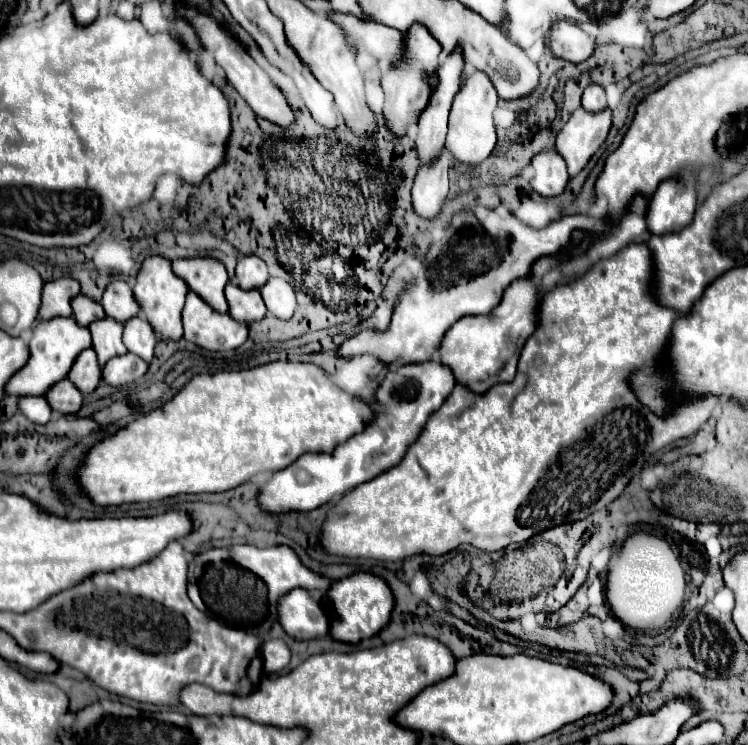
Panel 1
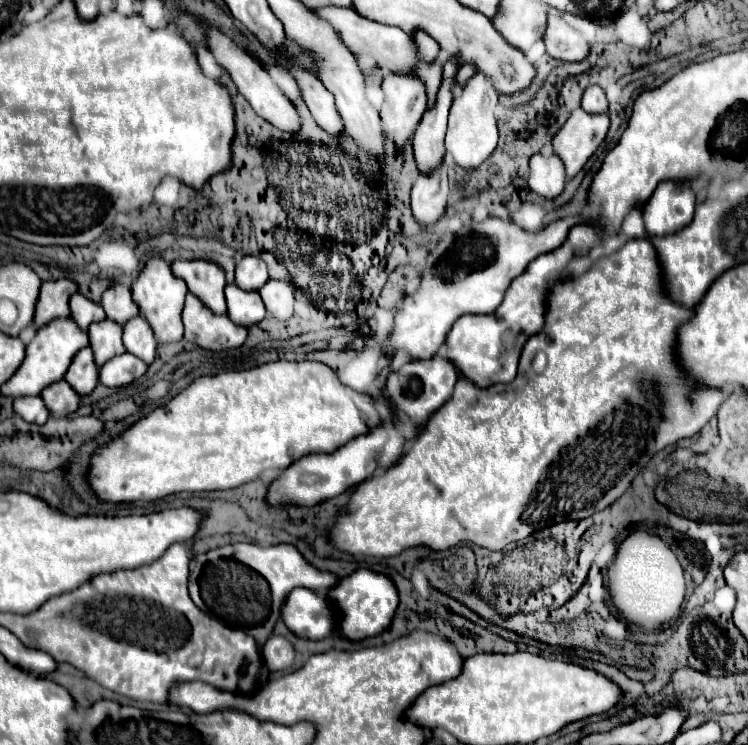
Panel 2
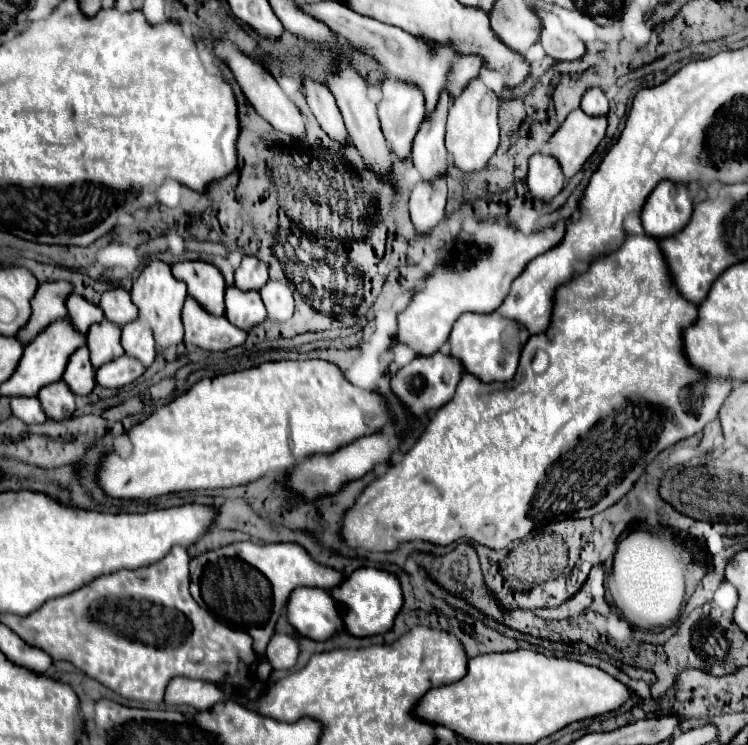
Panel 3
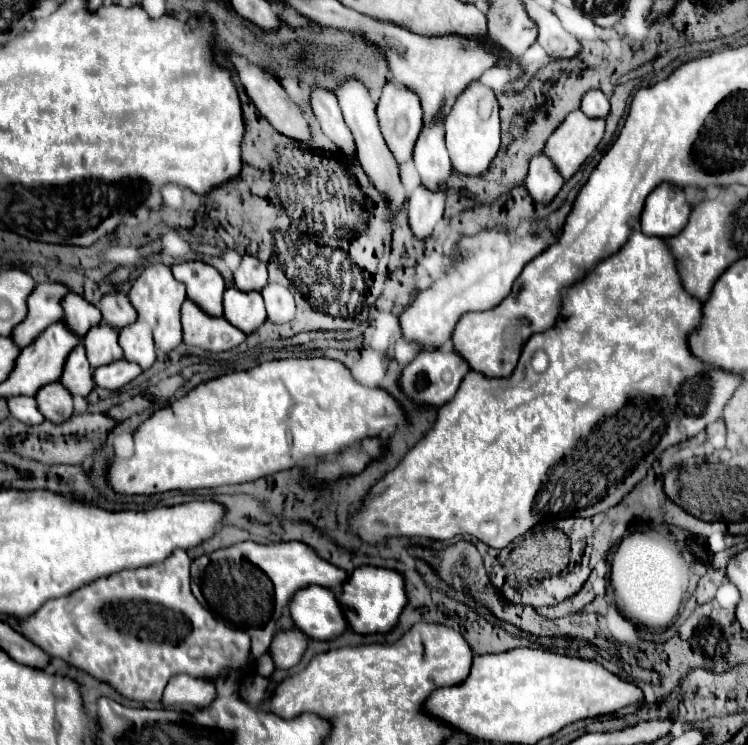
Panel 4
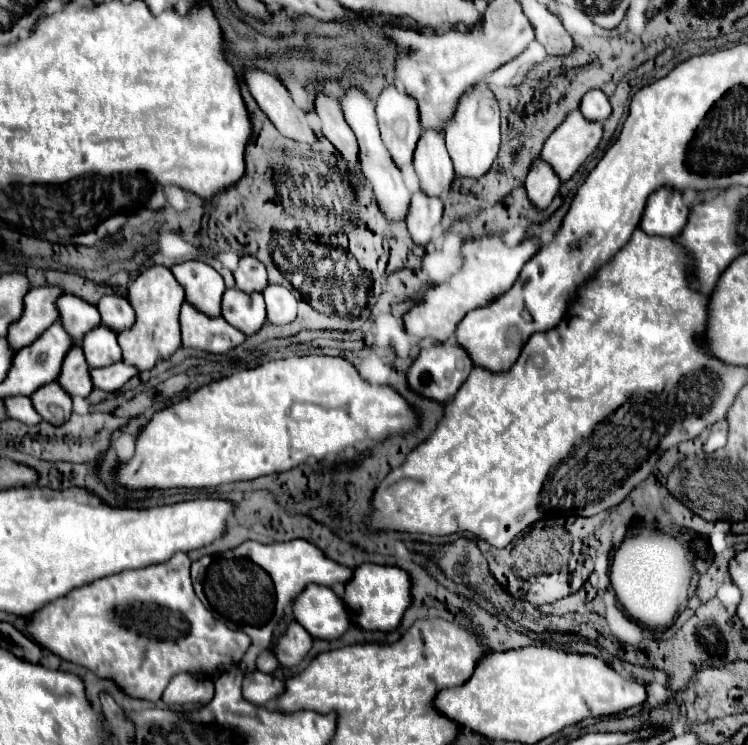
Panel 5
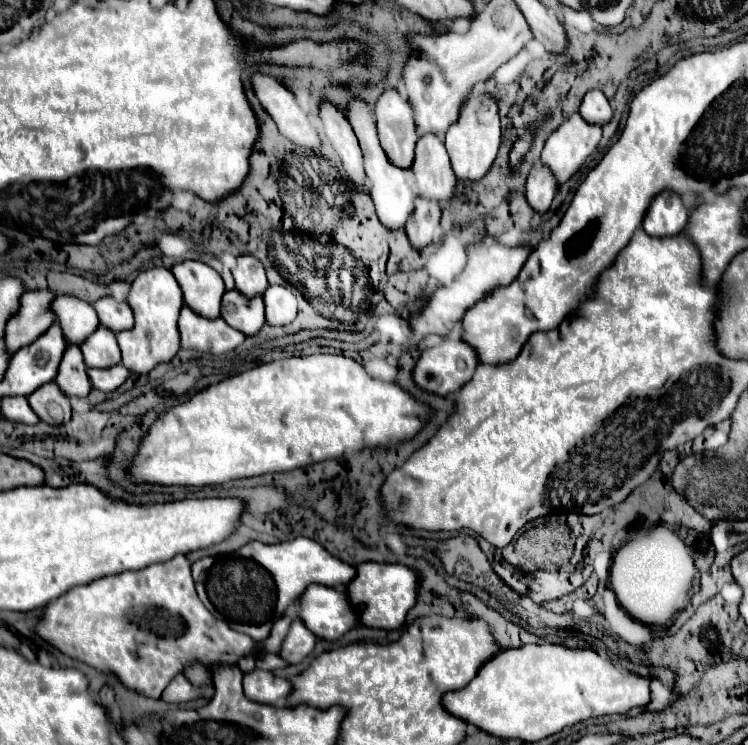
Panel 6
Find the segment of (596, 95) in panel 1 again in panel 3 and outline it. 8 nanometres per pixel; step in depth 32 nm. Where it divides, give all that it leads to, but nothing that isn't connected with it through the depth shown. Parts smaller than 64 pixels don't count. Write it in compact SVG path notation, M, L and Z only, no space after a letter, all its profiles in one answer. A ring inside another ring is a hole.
M590 88L582 98L582 110L588 116L606 116L610 110L606 94L600 88Z

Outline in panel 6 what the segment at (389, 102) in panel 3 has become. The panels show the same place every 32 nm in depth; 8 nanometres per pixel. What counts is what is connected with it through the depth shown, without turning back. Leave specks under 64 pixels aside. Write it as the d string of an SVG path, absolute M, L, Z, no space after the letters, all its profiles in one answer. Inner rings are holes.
M386 90L376 102L376 126L380 144L392 166L408 170L414 160L414 148L418 142L412 108L400 92Z

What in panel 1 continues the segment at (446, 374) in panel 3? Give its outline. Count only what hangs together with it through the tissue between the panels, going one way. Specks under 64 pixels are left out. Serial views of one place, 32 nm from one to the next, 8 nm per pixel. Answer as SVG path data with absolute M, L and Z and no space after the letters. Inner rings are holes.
M440 360L406 364L398 370L390 370L376 390L382 412L376 414L372 426L366 426L362 434L356 434L348 442L336 446L332 454L304 454L288 468L278 470L262 486L258 496L260 506L266 512L308 512L330 500L338 500L358 484L396 466L404 458L406 448L422 432L428 416L436 412L436 408L440 408L440 404L444 404L444 400L452 394L454 384L454 372L450 372L450 368Z

